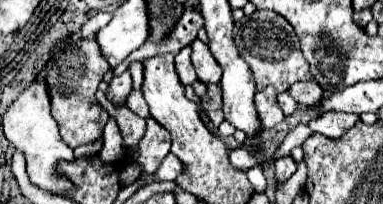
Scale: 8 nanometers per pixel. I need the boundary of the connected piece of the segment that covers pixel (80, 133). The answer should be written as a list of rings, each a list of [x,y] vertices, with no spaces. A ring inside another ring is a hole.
[[[80,39],[74,43],[60,41],[50,55],[50,71],[46,75],[46,81],[52,93],[52,117],[60,125],[60,135],[64,143],[74,149],[78,145],[98,139],[104,125],[108,123],[106,109],[102,109],[94,97],[98,83],[108,73],[108,61],[100,57],[100,47],[94,39]]]

